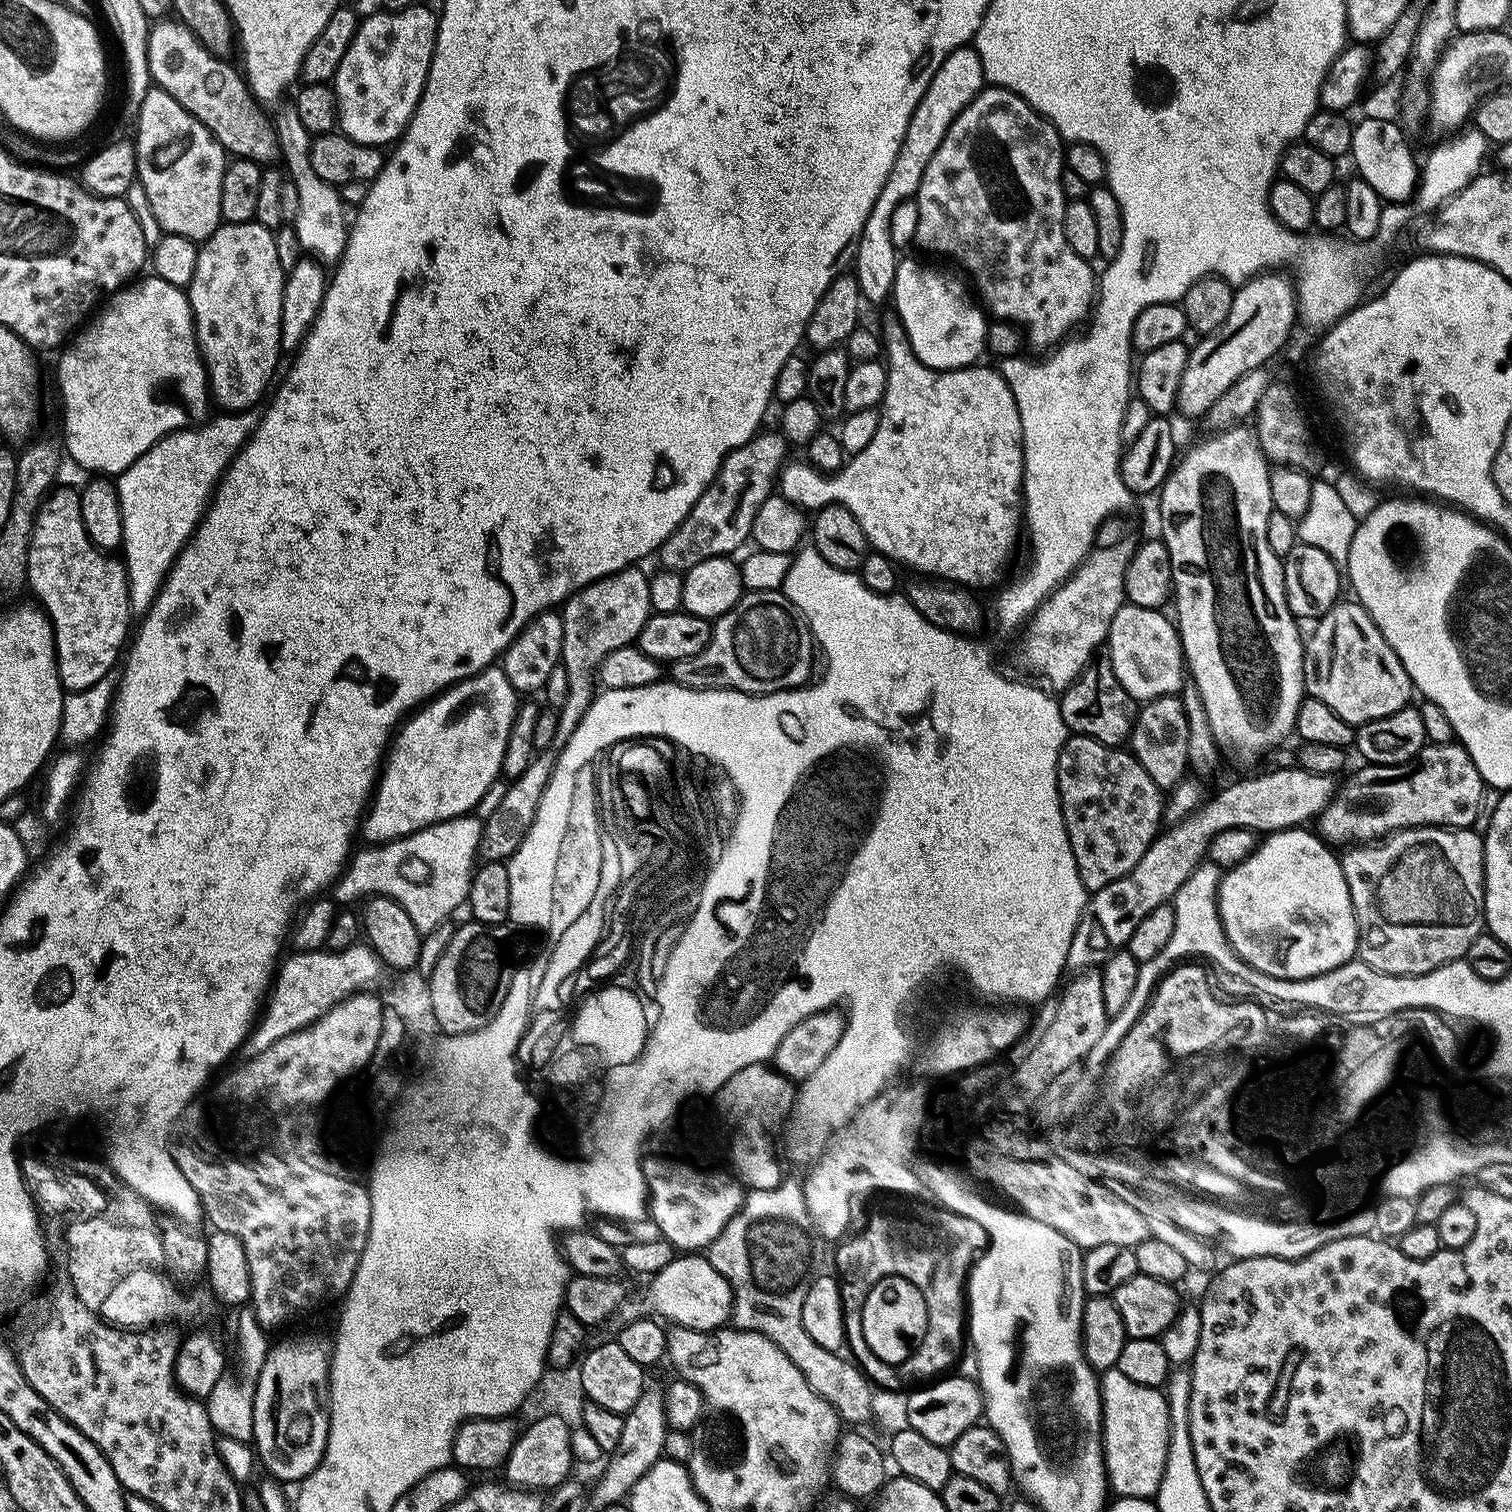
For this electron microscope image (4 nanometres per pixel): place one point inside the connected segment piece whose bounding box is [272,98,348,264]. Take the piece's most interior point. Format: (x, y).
(322, 228)

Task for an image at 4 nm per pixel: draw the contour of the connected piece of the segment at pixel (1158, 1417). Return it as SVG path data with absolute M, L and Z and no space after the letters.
M1117 1368L1101 1375L1101 1452L1104 1454L1105 1477L1115 1495L1149 1499L1159 1491L1168 1463L1169 1426L1168 1399L1161 1389L1140 1386Z

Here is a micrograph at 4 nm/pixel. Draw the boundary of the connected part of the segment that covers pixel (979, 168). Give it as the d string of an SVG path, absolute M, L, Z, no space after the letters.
M988 86L972 99L970 106L966 106L966 110L958 114L958 118L954 118L950 130L946 130L946 138L942 138L942 146L934 150L934 158L930 158L930 166L926 166L926 174L922 174L922 186L918 186L914 197L918 202L918 234L914 241L915 247L925 248L928 252L937 252L940 256L949 256L950 259L957 260L968 271L967 279L974 285L974 292L979 303L995 319L1007 320L1009 324L1019 326L1027 343L1033 344L1036 348L1044 348L1043 350L1051 349L1061 343L1075 329L1072 328L1075 324L1083 325L1087 321L1096 303L1098 291L1097 269L1092 269L1093 265L1089 261L1074 254L1074 250L1070 250L1070 242L1066 242L1066 230L1062 230L1066 201L1060 179L1066 167L1065 147L1065 141L1060 139L1054 125L1045 116L1039 116L1022 97L1014 94L1008 88Z

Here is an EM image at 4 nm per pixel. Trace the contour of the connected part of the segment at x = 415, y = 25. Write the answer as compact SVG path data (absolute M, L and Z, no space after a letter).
M424 2L397 12L379 11L361 19L354 42L336 71L334 89L339 131L354 142L388 146L403 136L424 93L438 16Z

